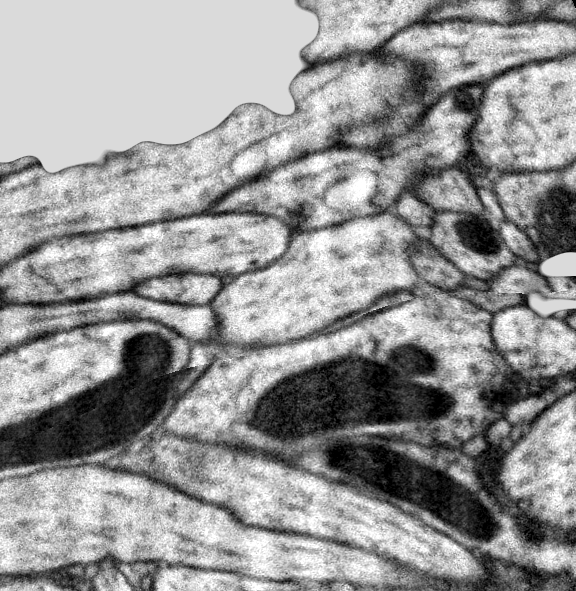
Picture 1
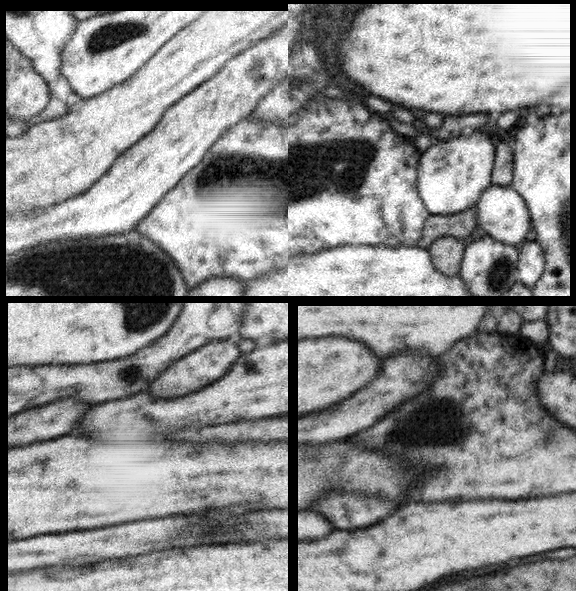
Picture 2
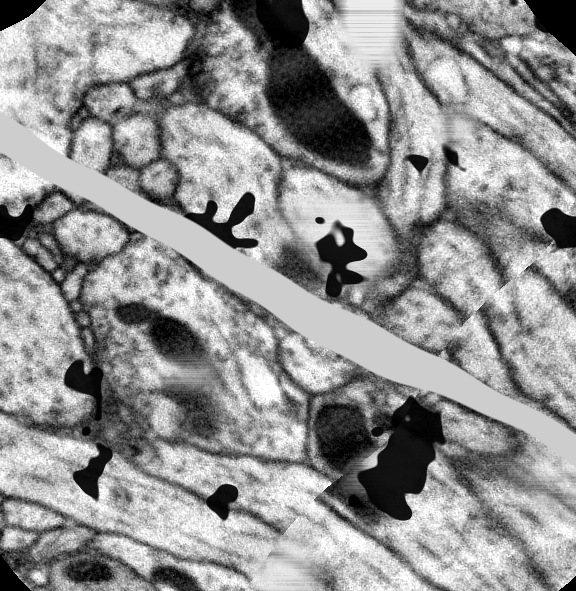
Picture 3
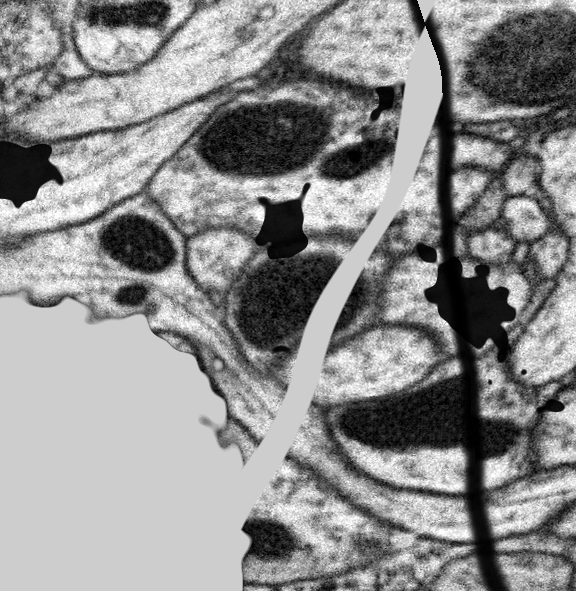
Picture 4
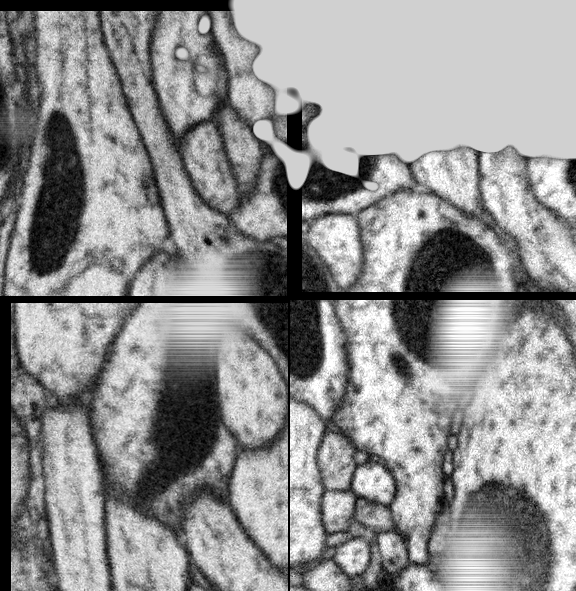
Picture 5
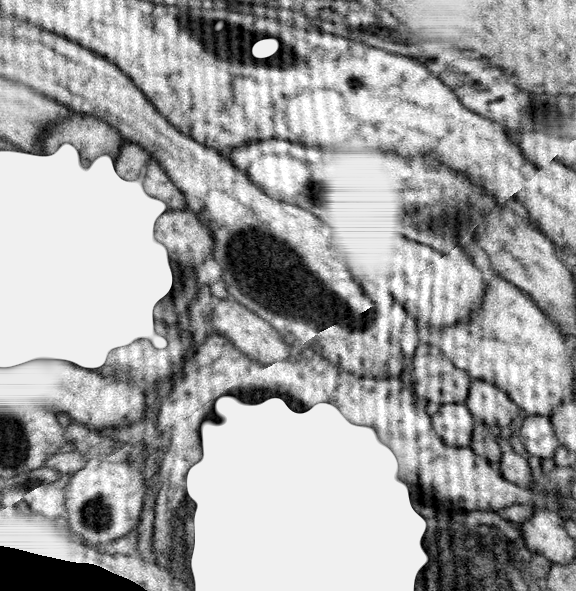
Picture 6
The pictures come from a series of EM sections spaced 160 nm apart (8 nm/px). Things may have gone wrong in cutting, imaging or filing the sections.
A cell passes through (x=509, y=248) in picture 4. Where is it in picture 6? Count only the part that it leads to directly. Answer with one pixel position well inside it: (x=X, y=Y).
(x=488, y=403)

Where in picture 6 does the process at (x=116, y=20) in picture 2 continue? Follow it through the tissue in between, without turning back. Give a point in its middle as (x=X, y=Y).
(x=104, y=497)

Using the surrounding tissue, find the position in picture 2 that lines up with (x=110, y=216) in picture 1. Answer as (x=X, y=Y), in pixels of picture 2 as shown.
(x=172, y=453)

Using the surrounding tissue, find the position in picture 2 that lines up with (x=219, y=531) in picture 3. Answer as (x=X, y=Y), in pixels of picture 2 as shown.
(x=164, y=89)

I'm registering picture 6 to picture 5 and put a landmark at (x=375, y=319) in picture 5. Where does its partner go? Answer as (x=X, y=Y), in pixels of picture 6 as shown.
(x=294, y=372)

